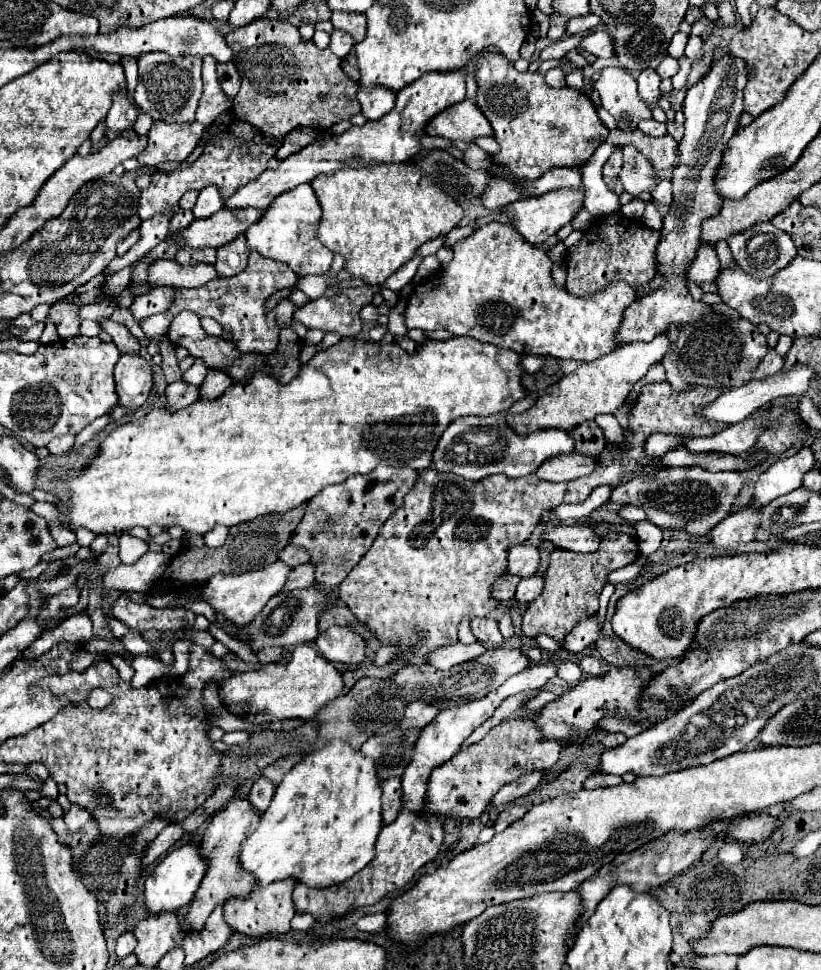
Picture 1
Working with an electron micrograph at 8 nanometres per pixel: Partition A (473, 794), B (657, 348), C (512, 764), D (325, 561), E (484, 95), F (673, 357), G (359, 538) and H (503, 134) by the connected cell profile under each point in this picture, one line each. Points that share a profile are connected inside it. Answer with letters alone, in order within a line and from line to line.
A C
B
D G
E H
F

